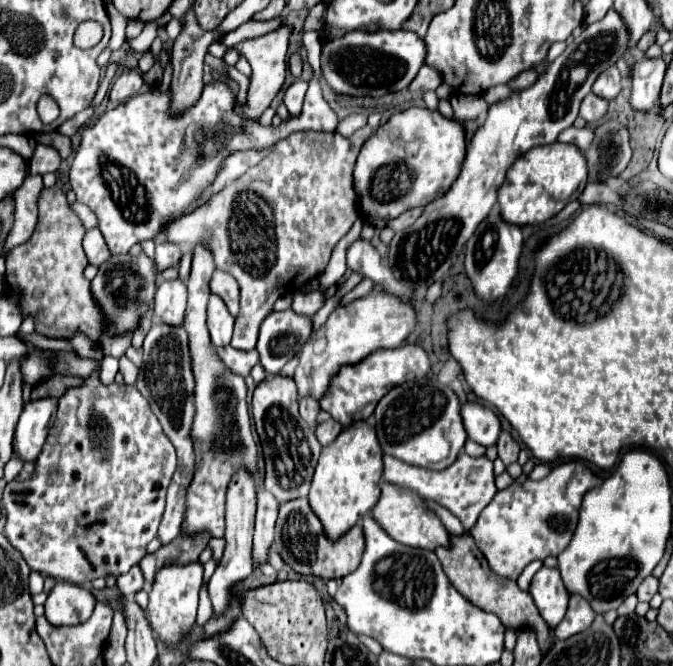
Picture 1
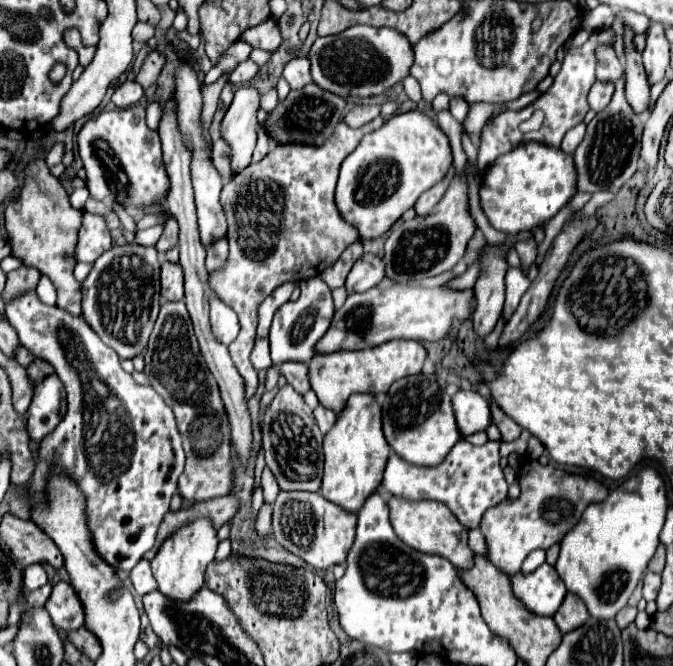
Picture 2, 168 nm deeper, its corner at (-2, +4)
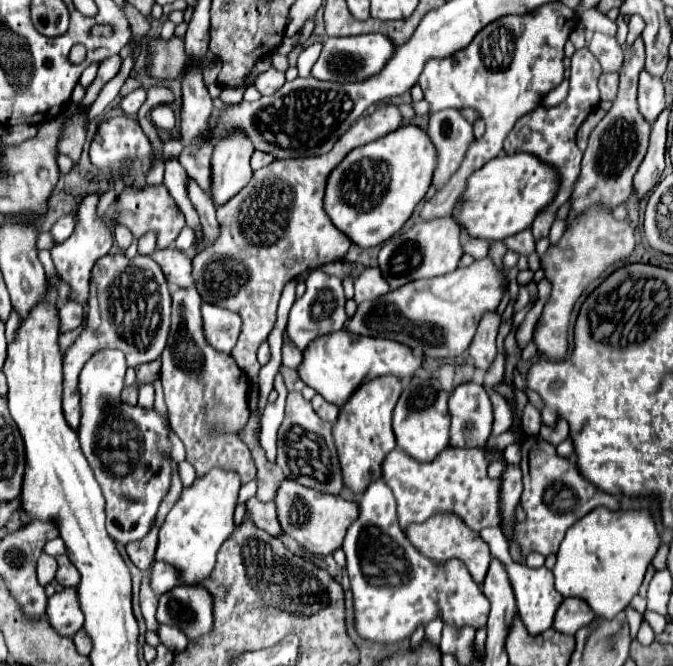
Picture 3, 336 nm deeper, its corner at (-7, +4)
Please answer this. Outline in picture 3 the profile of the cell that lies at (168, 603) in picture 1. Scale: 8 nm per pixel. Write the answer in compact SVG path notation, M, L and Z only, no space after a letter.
M213 467L205 475L197 477L191 487L185 487L159 529L155 561L175 565L181 571L183 583L195 585L205 579L215 565L215 555L219 547L235 529L233 513L237 507L239 489L241 479L237 471L227 471L221 467Z

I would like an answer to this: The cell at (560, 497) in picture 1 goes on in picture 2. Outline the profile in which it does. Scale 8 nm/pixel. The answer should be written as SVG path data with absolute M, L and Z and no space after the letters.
M524 461L520 469L520 497L506 499L490 507L480 521L480 531L488 545L488 559L506 575L520 573L522 561L534 549L548 549L560 543L562 537L580 521L582 511L608 495L606 485L598 479L578 473L568 473L554 467L542 467L538 461Z

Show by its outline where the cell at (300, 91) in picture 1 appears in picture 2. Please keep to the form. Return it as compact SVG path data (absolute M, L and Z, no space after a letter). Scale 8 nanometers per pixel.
M294 57L284 67L284 73L282 75L290 83L290 89L304 89L306 85L312 83L312 77L310 77L310 61L306 57Z

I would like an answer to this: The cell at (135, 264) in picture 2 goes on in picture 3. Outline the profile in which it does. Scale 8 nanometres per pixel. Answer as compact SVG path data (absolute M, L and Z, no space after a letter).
M121 253L101 257L91 273L91 295L87 305L87 327L67 349L63 373L63 411L75 431L79 429L81 419L79 373L93 353L101 349L121 349L127 359L127 367L151 363L161 357L171 327L171 293L161 267L151 257L137 255L135 259L127 259Z

